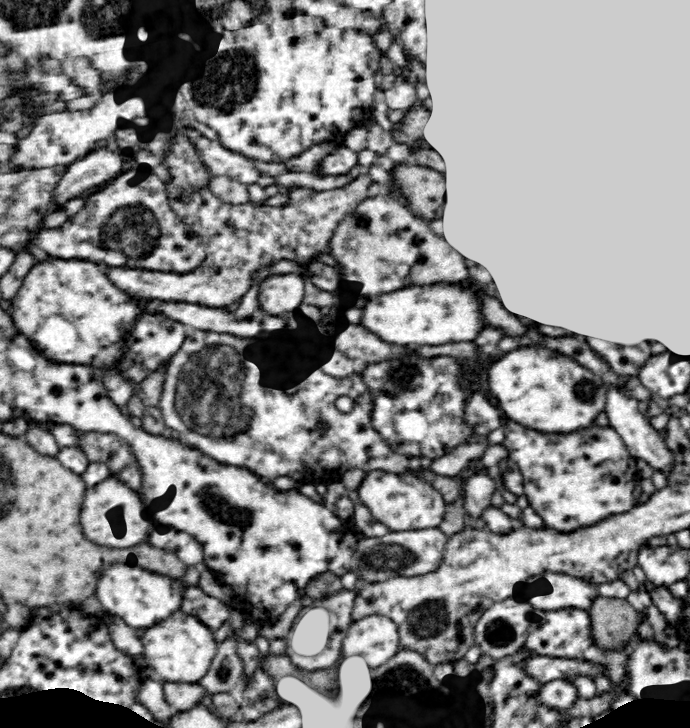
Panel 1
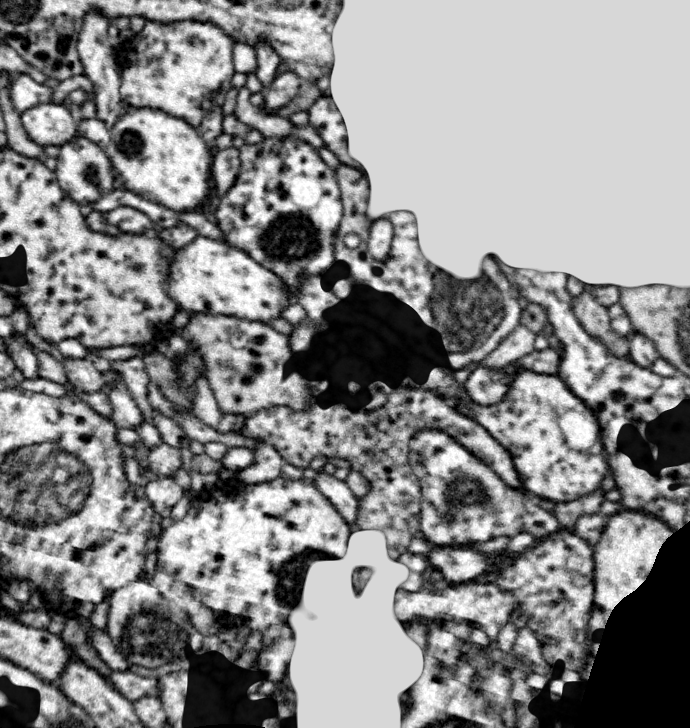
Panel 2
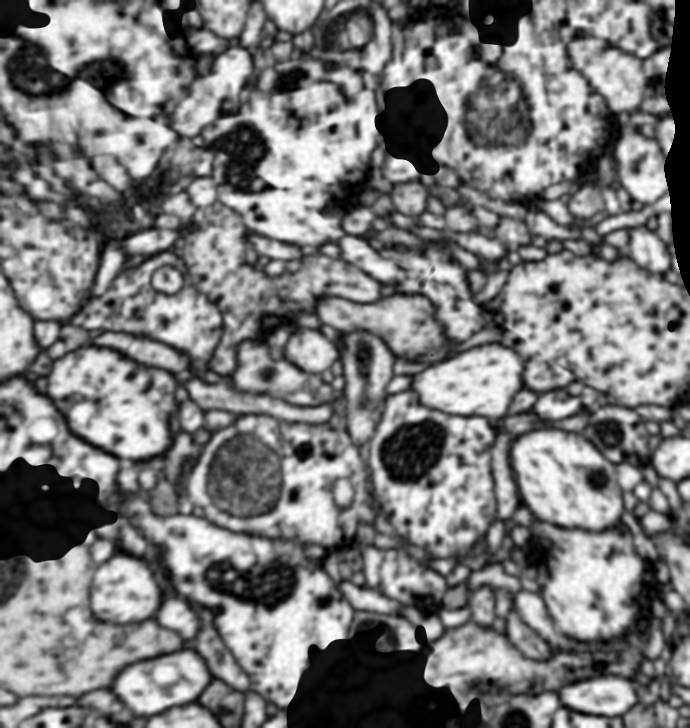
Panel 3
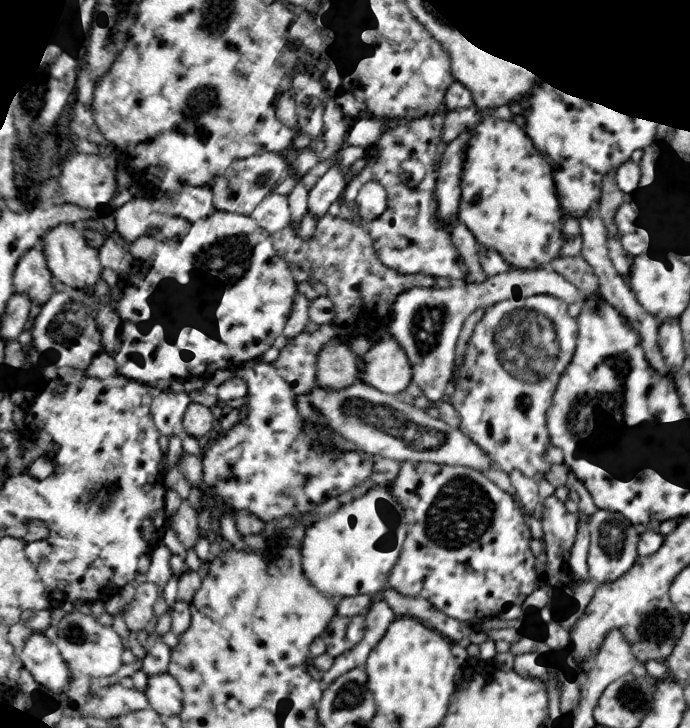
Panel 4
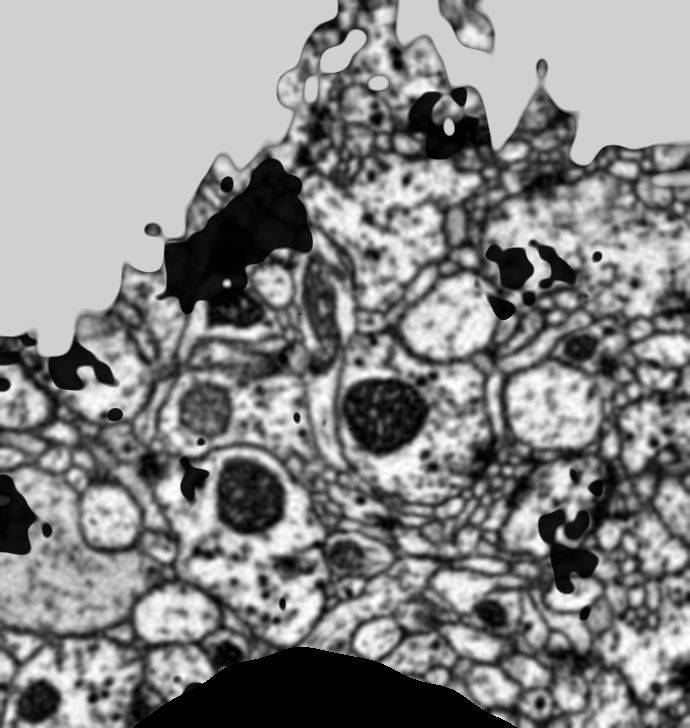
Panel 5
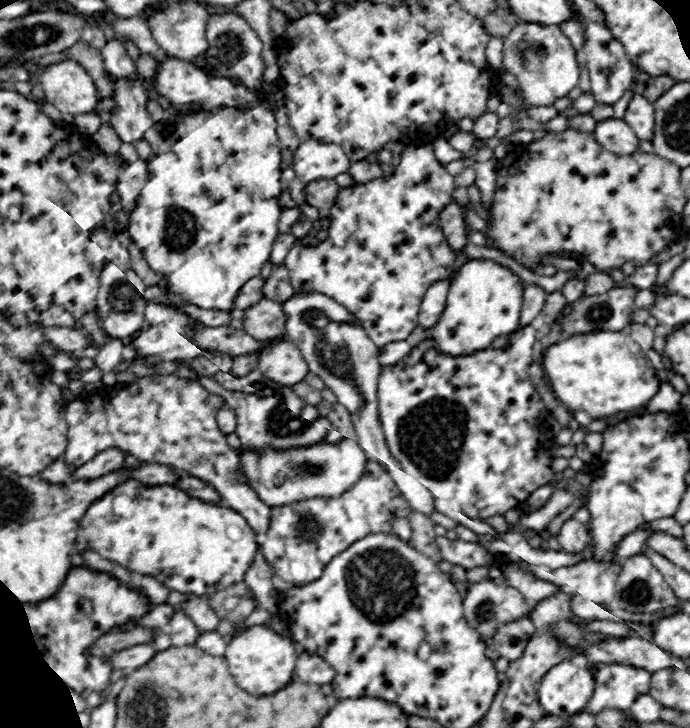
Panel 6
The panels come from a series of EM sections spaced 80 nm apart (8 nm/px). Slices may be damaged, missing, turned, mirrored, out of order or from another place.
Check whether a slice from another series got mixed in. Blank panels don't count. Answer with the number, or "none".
none

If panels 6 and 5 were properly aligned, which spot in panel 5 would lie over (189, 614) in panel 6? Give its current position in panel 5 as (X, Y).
(67, 440)

